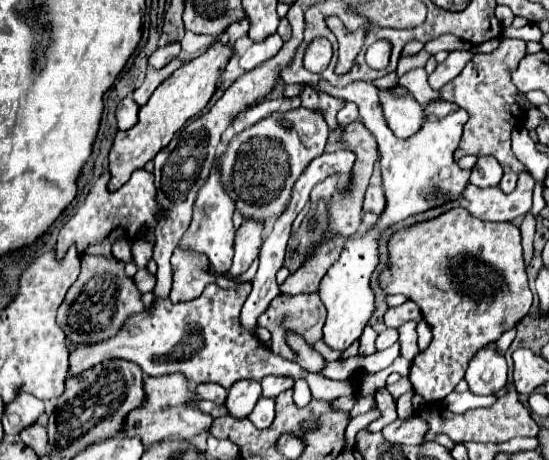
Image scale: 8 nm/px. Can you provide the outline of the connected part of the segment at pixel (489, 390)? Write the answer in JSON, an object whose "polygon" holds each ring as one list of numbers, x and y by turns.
{"polygon":[[496,343,480,349,466,371,466,381,470,391,476,395,494,395,506,385,508,363,502,353,498,353]]}

